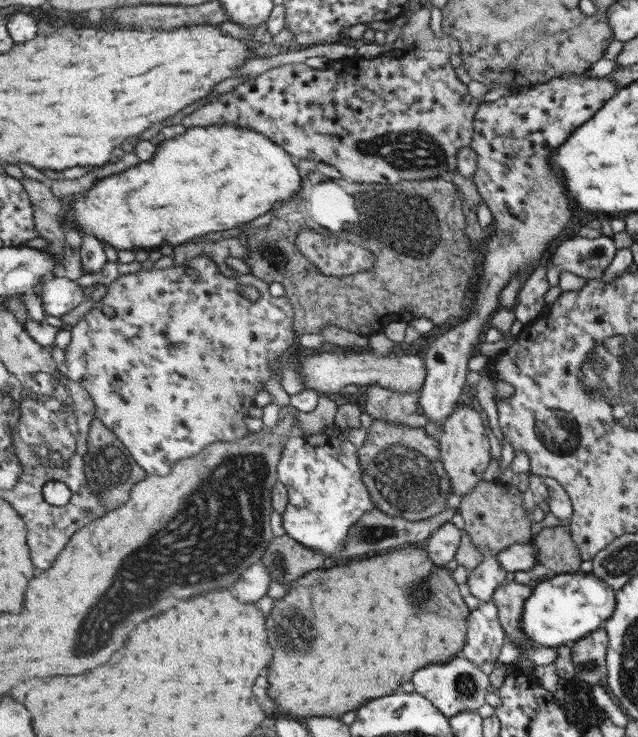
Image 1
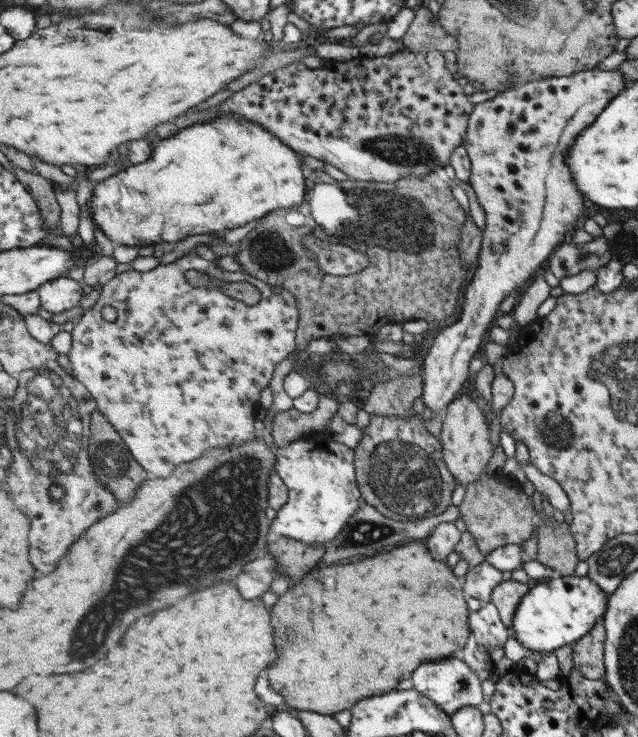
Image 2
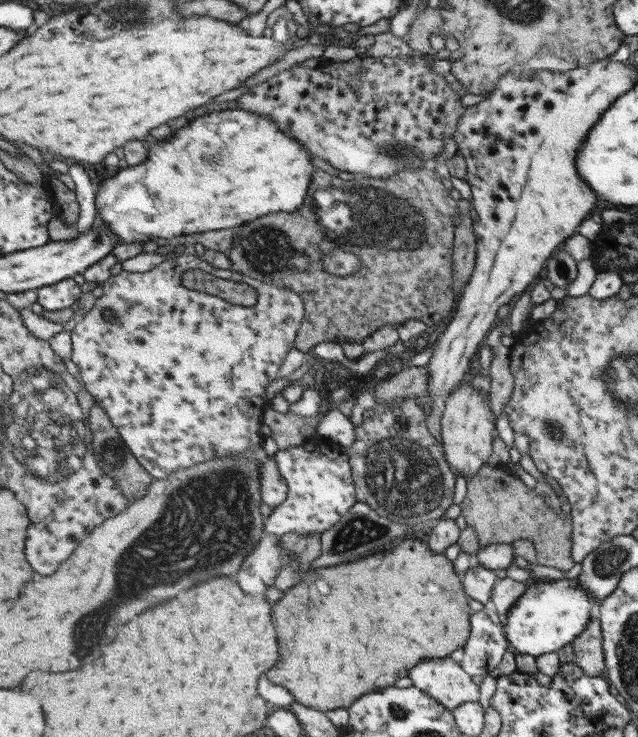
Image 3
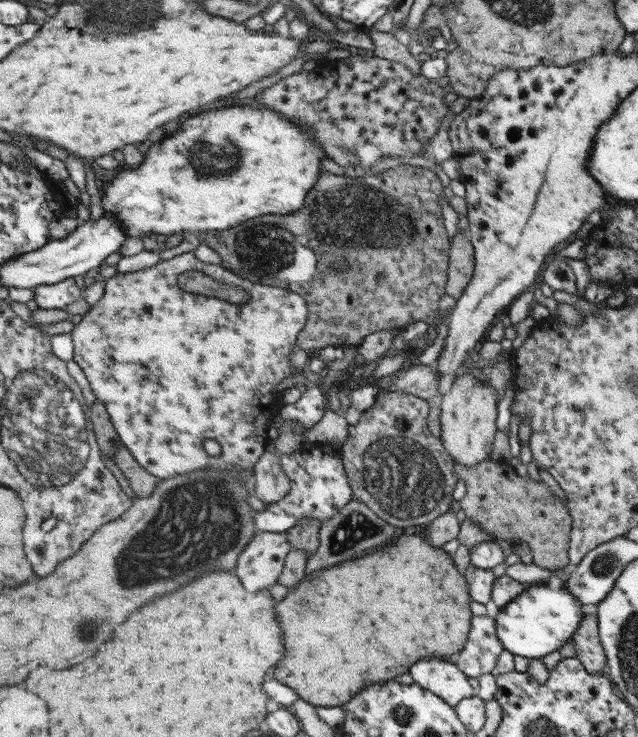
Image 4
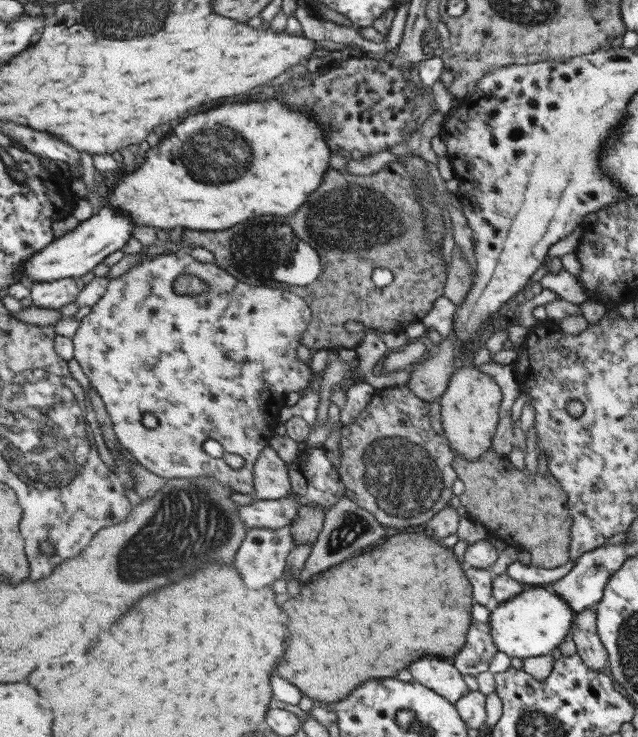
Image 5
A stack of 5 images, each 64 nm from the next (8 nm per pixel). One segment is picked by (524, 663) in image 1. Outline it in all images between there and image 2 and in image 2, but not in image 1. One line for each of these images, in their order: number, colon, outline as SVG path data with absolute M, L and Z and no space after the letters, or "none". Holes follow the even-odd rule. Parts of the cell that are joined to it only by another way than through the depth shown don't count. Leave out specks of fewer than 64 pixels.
2: M507 580L507 582L501 582L493 588L491 592L491 602L495 604L497 612L499 612L499 618L503 622L503 628L509 632L509 636L515 638L513 634L513 616L515 616L515 610L521 602L521 598L529 592L529 588L525 584L519 584L519 582L513 582L513 580Z

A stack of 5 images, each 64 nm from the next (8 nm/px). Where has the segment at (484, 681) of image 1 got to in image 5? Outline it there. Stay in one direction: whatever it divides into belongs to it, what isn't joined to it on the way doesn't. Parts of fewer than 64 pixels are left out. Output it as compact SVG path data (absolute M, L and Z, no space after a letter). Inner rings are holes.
M435 658L419 660L415 662L415 666L411 666L411 672L415 682L427 686L429 690L443 696L451 704L459 702L463 696L469 694L467 684L463 682L463 674L445 660L435 660Z

